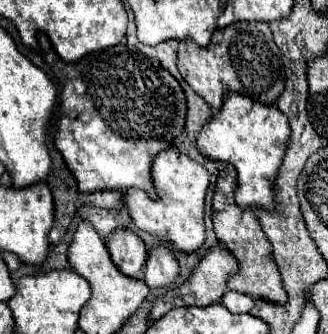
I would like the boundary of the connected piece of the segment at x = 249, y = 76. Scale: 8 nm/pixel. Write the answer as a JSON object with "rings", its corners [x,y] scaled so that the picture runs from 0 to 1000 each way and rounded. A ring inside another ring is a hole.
{"rings":[[[720,66],[720,78],[659,90],[628,144],[610,144],[585,120],[555,120],[543,144],[543,210],[646,329],[677,323],[689,275],[744,281],[811,317],[841,311],[872,240],[860,156],[835,132],[823,78],[805,66]]]}

